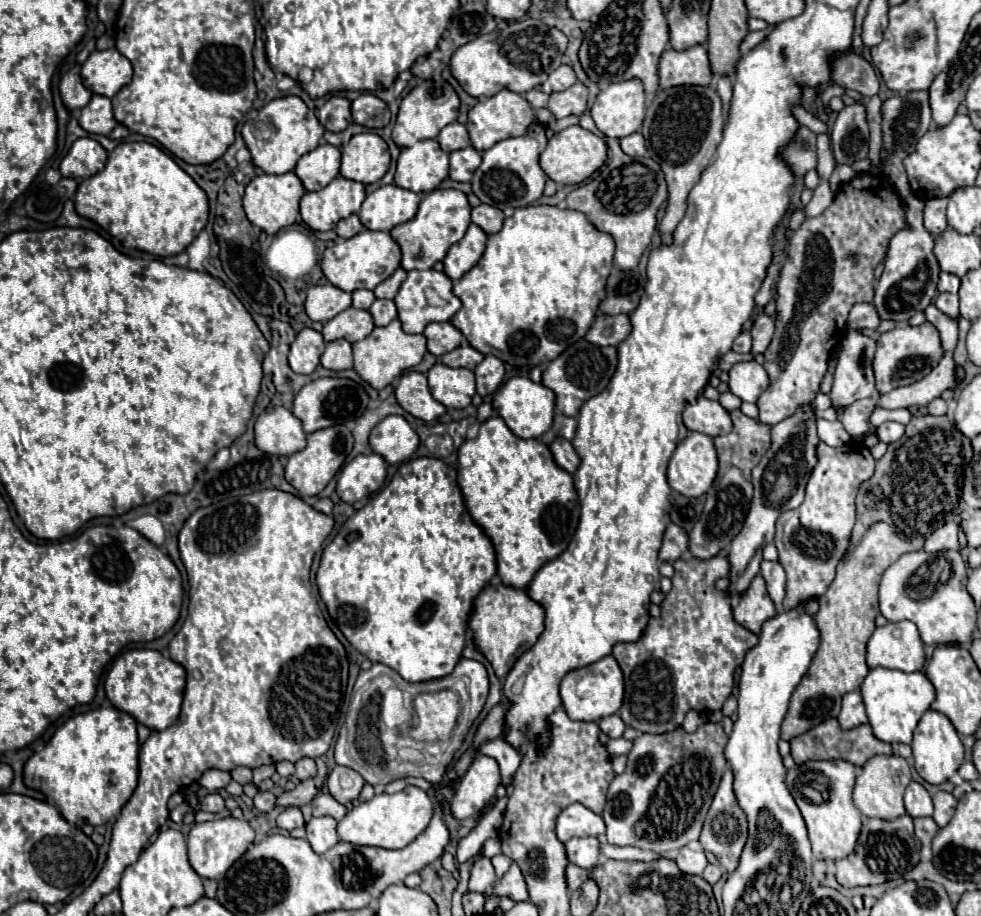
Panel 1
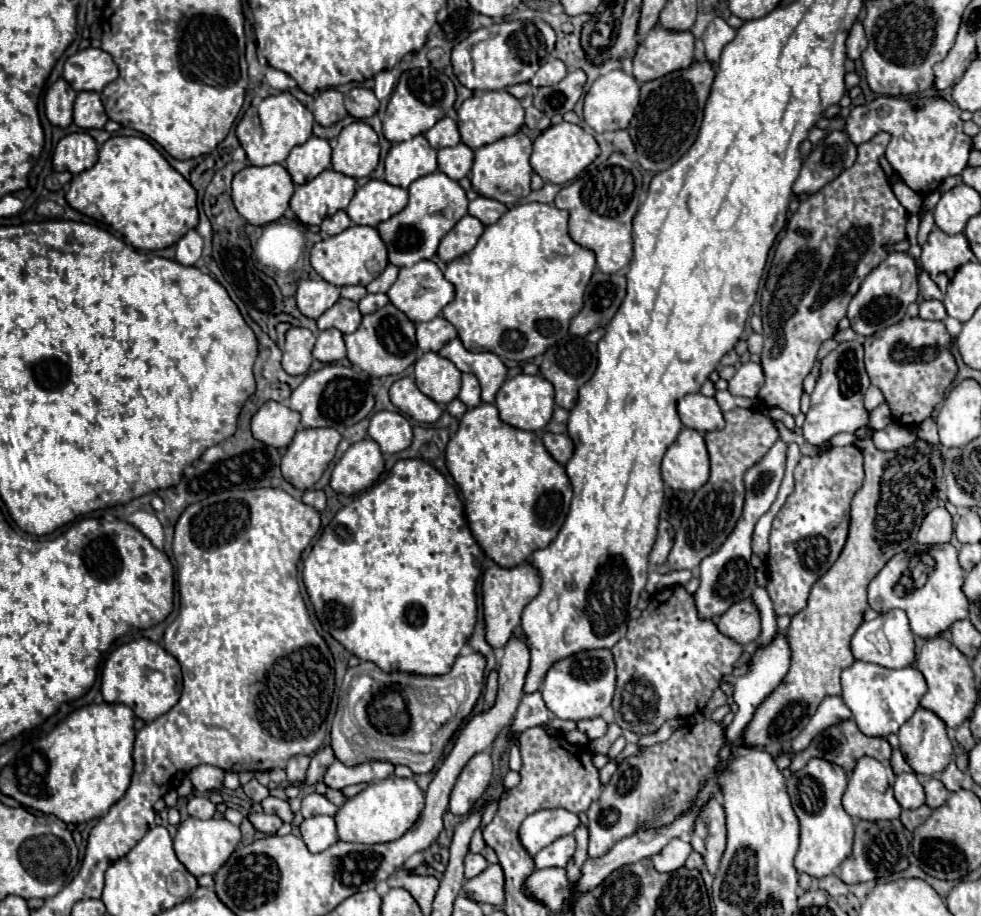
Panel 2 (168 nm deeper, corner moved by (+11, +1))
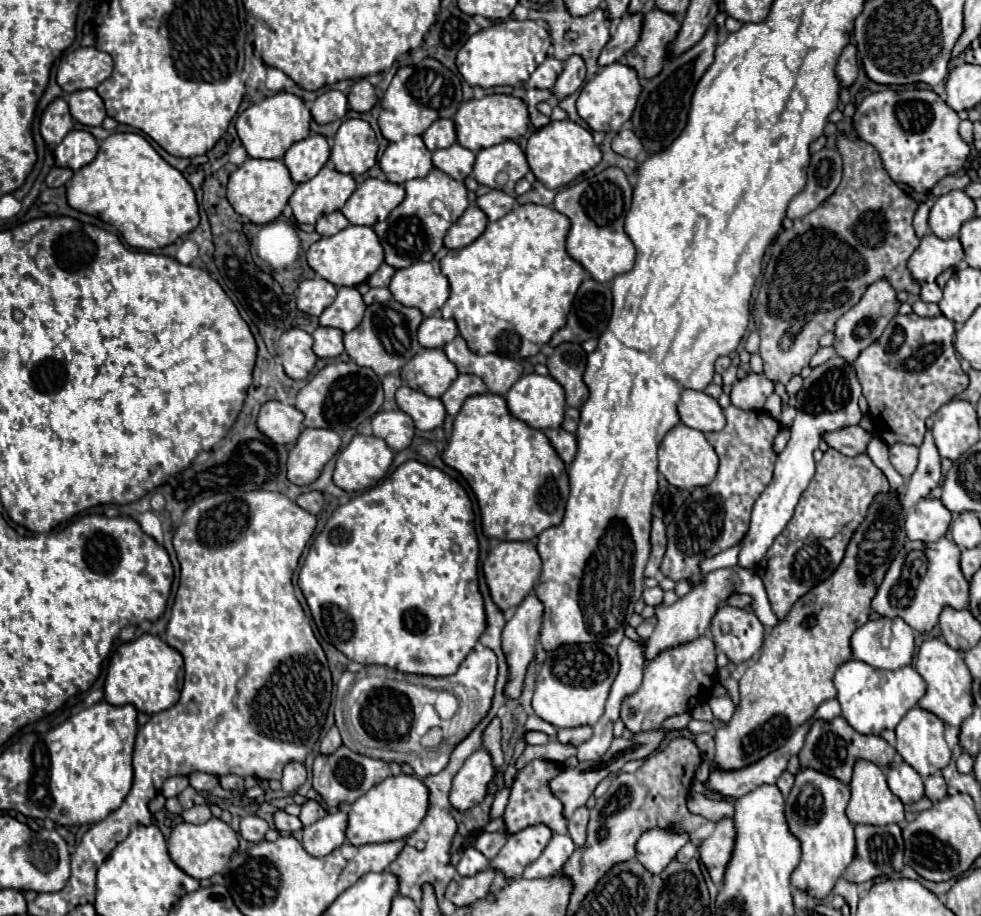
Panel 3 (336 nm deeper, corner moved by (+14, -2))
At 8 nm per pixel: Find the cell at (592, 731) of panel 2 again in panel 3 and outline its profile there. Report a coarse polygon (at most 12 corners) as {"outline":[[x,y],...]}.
{"outline":[[559,729],[555,739],[565,745],[585,743],[593,729]]}

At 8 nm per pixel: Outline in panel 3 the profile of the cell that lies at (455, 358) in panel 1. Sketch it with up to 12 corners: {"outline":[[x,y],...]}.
{"outline":[[461,335],[445,347],[459,373],[481,377],[505,395],[523,365],[495,353],[471,353]]}

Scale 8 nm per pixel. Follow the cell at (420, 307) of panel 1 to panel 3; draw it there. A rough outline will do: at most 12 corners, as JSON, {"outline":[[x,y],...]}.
{"outline":[[439,263],[397,269],[389,291],[431,317],[449,297]]}

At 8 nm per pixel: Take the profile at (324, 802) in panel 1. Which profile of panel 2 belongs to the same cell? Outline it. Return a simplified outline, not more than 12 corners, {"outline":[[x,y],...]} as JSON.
{"outline":[[322,794],[302,800],[302,816],[334,816],[338,806]]}

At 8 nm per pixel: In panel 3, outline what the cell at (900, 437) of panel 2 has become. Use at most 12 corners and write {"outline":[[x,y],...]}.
{"outline":[[897,443],[889,447],[891,465],[911,477],[919,449]]}

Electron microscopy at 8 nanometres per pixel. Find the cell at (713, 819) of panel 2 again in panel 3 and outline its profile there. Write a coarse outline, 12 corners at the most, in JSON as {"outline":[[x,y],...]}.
{"outline":[[727,817],[699,847],[717,887],[733,857],[735,825]]}

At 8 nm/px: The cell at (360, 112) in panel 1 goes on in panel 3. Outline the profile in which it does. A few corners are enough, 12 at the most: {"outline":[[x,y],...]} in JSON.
{"outline":[[361,79],[347,95],[357,113],[369,111],[377,103],[375,87]]}

